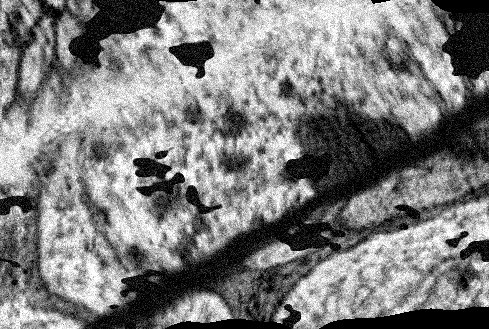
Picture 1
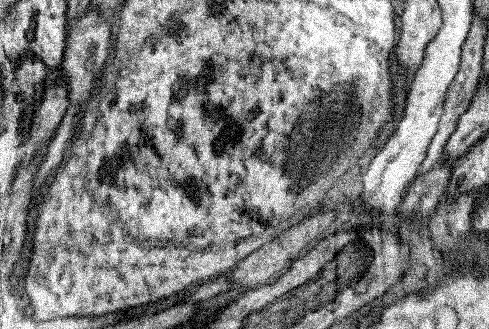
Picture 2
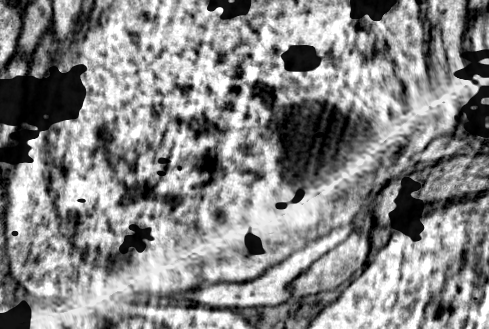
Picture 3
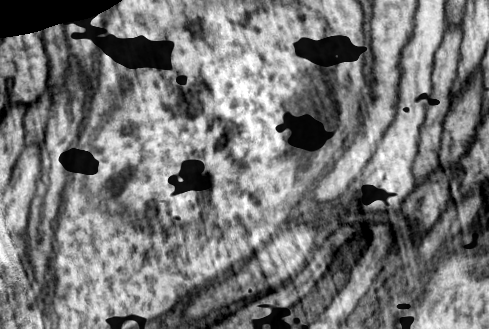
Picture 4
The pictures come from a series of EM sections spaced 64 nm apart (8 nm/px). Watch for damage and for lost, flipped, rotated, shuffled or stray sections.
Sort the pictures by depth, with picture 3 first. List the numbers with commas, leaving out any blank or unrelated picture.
3, 1, 2, 4

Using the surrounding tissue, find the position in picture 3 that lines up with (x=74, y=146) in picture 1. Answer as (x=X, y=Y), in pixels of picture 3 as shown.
(x=45, y=149)

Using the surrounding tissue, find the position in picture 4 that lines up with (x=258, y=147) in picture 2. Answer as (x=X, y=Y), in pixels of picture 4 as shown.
(x=259, y=137)

